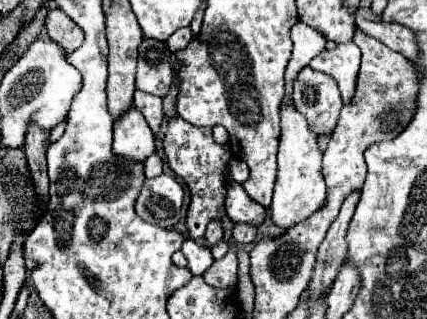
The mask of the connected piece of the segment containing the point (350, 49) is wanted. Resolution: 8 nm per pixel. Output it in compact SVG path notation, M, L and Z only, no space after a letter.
M354 42L338 44L334 50L322 52L316 60L318 60L318 66L314 68L320 68L320 72L330 74L338 82L342 102L348 104L356 90L356 78L360 68L360 48Z

